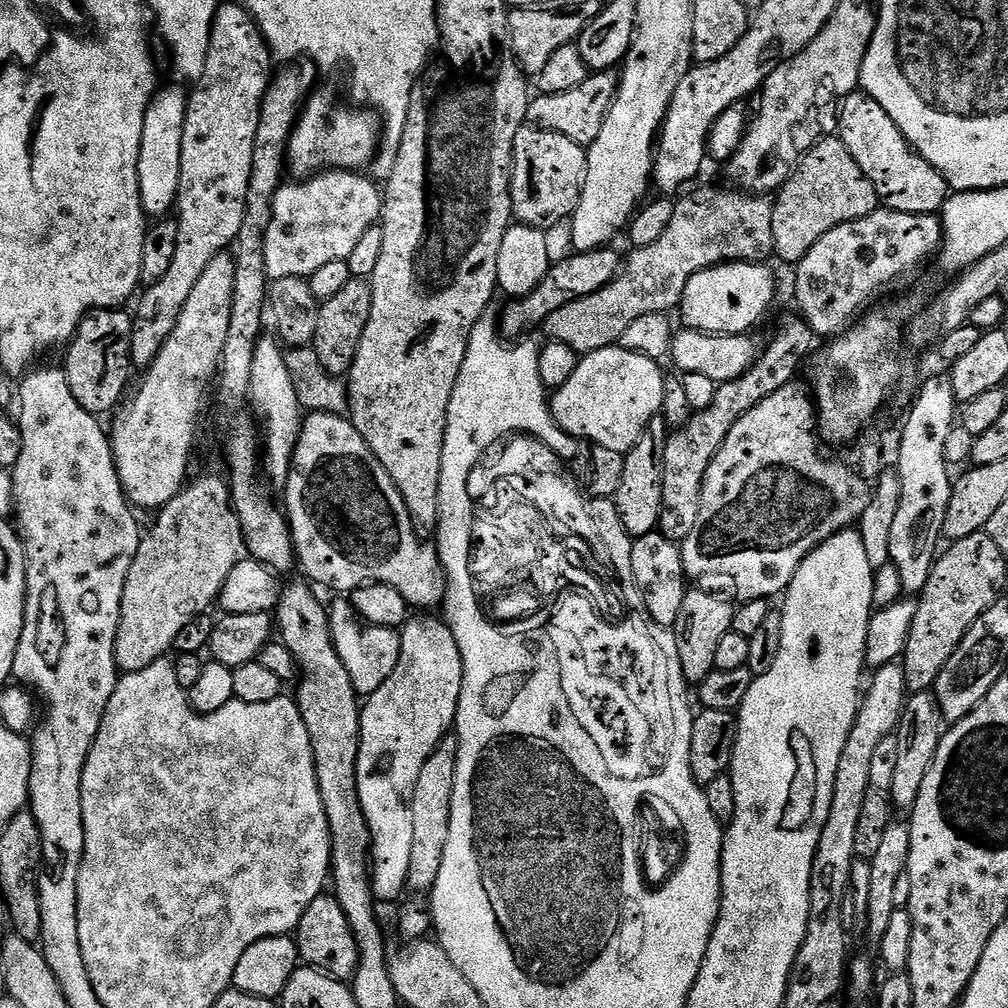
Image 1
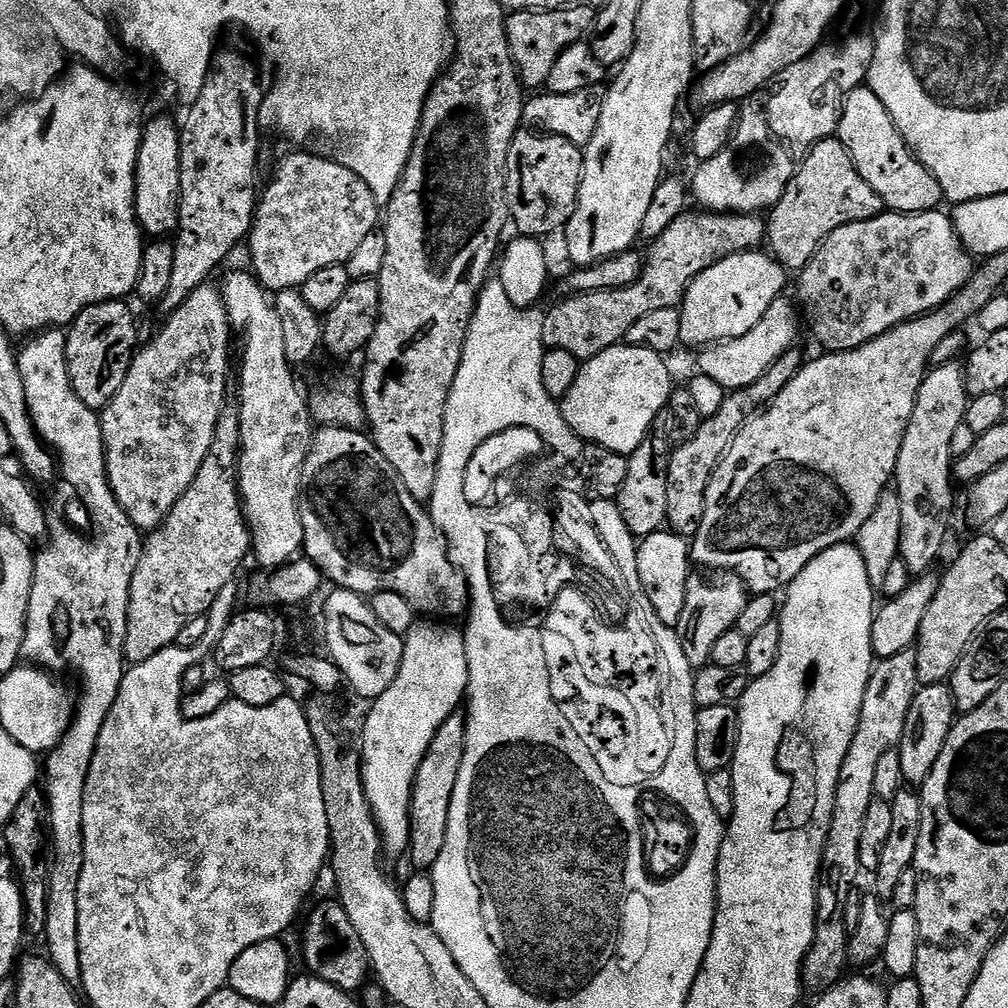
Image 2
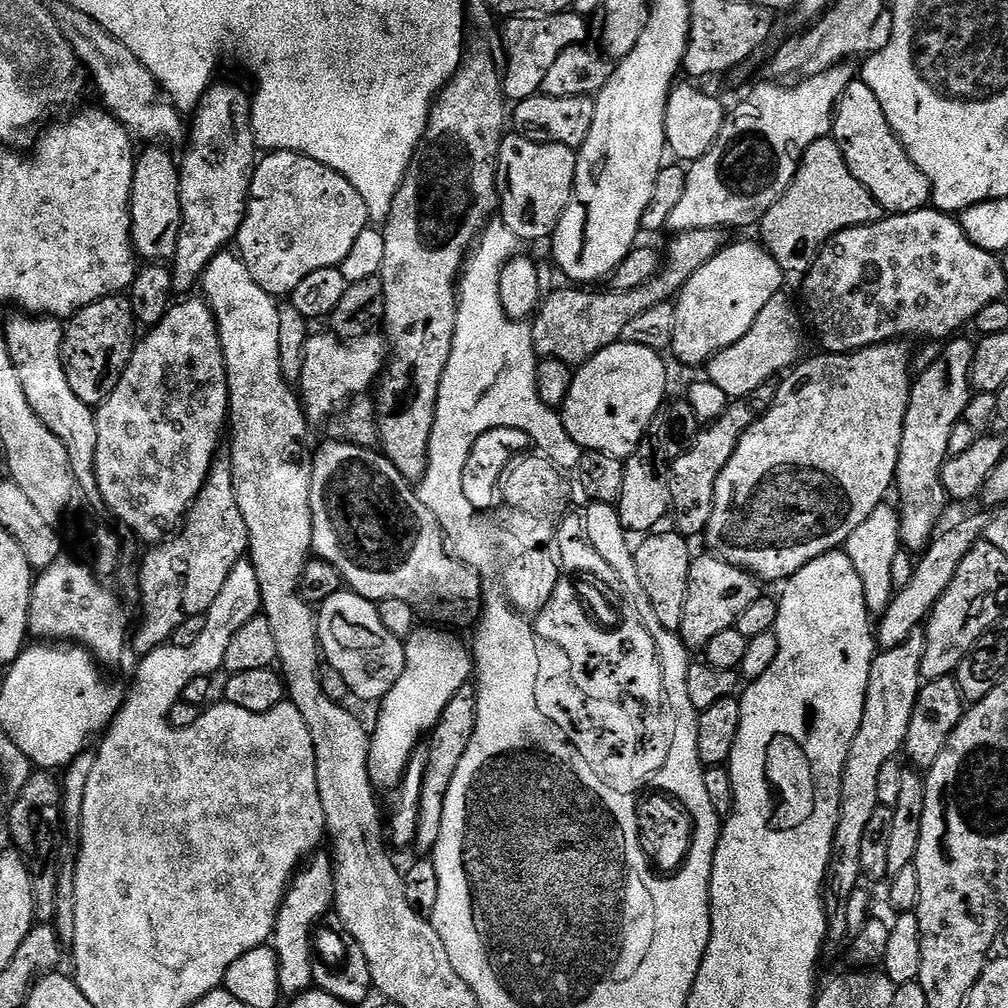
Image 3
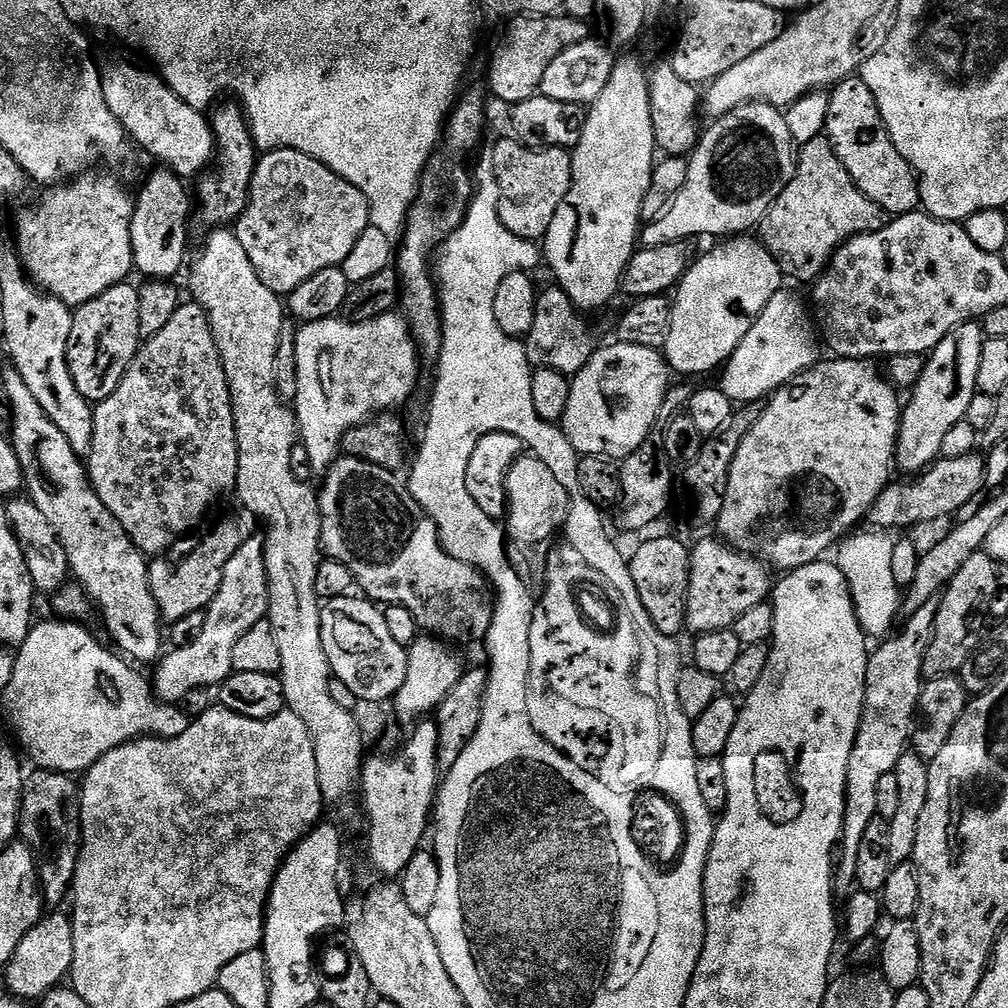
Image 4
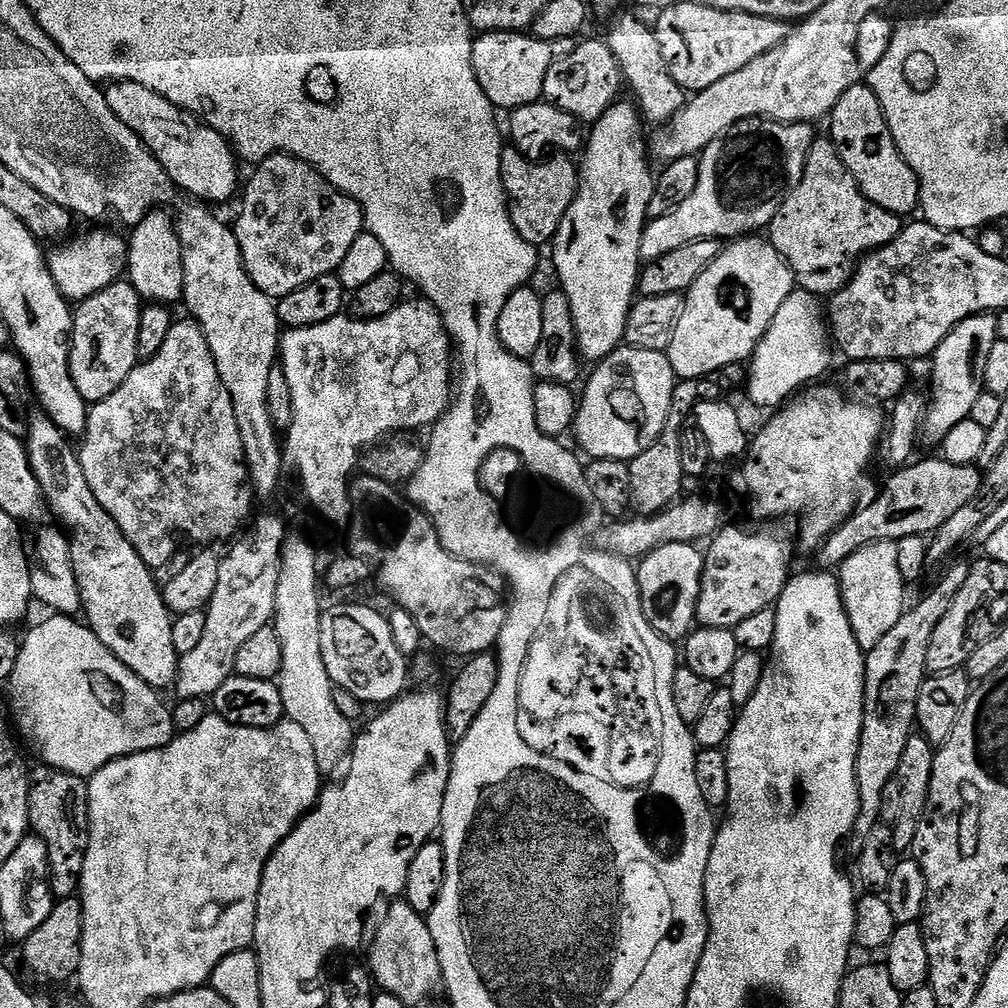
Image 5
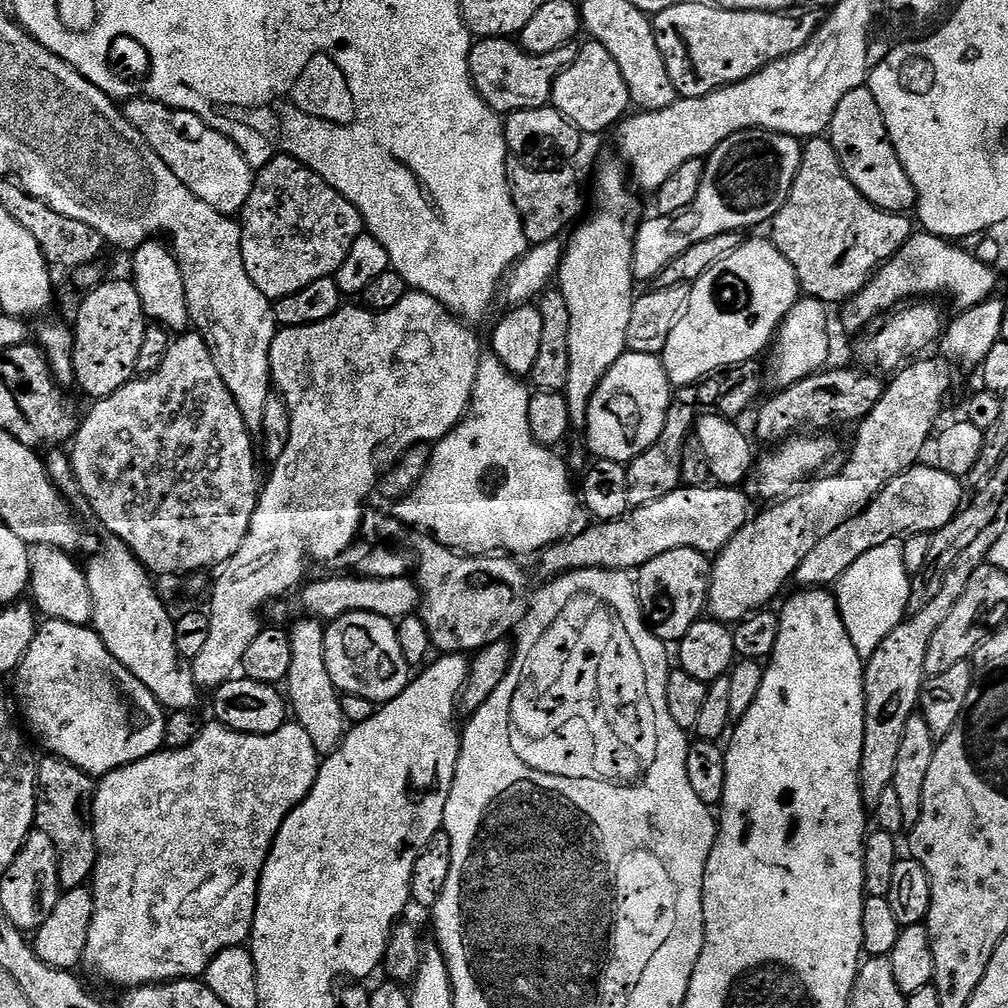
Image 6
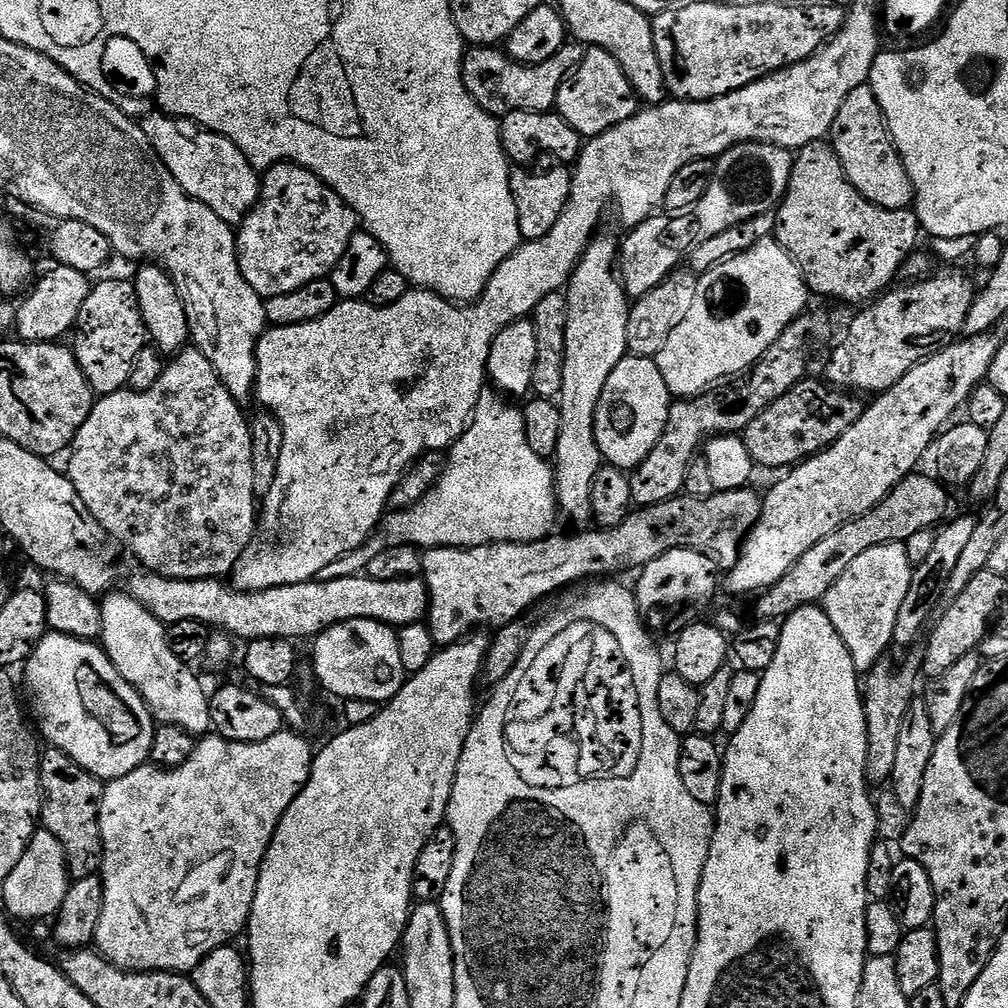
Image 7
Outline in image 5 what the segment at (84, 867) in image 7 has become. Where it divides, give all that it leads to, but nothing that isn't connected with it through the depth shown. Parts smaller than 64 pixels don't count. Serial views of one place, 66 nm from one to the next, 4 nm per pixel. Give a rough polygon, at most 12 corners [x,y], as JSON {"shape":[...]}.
{"shape":[[35,773],[31,831],[46,842],[52,895],[79,893],[88,780]]}

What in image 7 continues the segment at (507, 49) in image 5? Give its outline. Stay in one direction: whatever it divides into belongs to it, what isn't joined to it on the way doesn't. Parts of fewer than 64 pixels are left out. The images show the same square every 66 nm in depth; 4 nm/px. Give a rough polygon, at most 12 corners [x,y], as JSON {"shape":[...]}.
{"shape":[[566,42],[546,62],[520,64],[472,46],[462,78],[491,116],[550,112],[582,62]]}

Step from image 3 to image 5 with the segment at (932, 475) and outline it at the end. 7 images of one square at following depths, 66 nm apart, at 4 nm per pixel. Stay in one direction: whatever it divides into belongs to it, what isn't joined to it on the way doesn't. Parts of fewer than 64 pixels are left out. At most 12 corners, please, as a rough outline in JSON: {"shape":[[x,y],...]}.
{"shape":[[971,316],[937,346],[923,439],[969,419],[996,316]]}

